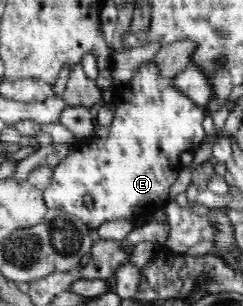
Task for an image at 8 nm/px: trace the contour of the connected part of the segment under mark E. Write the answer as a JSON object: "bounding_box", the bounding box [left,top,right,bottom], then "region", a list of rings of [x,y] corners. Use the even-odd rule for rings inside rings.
{"bounding_box":[42,60,207,230],"region":[[[155,60],[143,63],[135,70],[130,81],[121,87],[115,86],[113,93],[115,95],[111,103],[115,104],[115,117],[108,127],[107,138],[84,140],[77,153],[67,155],[64,161],[53,168],[52,181],[42,193],[49,209],[74,215],[91,230],[98,230],[103,223],[115,219],[145,219],[149,213],[157,210],[160,203],[169,200],[169,187],[177,181],[183,167],[180,155],[195,151],[206,137],[203,129],[203,121],[207,115],[205,109],[184,95],[173,84],[173,78],[159,74]],[[83,195],[91,195],[91,209],[85,205]]]}

